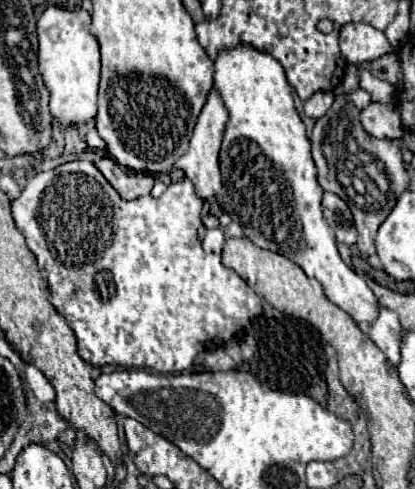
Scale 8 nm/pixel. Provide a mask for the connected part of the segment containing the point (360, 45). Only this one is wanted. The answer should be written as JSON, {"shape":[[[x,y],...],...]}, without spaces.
{"shape":[[[348,23],[340,31],[340,51],[350,65],[370,63],[394,53],[388,37],[366,23]]]}

